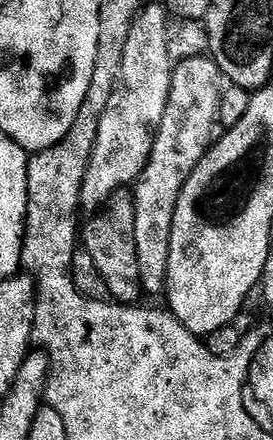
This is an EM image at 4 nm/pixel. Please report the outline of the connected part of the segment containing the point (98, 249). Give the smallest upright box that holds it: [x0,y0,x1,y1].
[81,189,141,304]

